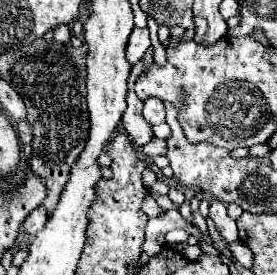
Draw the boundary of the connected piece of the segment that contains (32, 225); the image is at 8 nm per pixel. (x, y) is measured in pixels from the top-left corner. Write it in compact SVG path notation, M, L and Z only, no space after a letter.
M39 206L39 208L35 208L35 210L25 218L23 230L25 230L25 234L35 236L35 234L45 226L45 222L47 222L47 212Z

